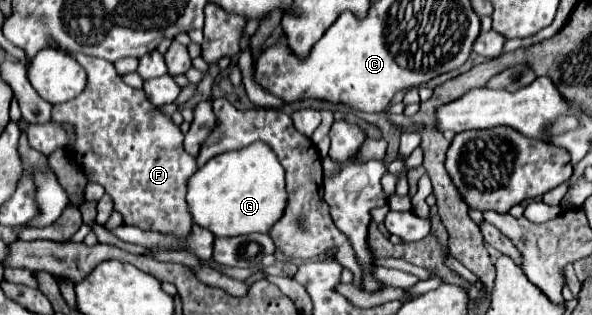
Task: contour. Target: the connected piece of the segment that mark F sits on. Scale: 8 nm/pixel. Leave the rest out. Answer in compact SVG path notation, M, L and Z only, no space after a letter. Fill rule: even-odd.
M73 55L83 69L87 71L87 87L83 93L67 103L53 105L53 119L47 125L31 125L27 131L29 145L43 155L49 155L55 147L67 147L69 137L61 129L61 123L73 123L77 127L77 141L75 141L75 161L87 173L89 181L97 181L105 187L111 195L115 209L123 215L125 225L135 225L141 229L153 231L169 231L175 235L187 235L191 229L191 213L187 209L185 193L187 193L187 179L197 171L195 157L183 151L183 133L171 121L171 117L161 115L149 103L141 89L133 89L125 85L115 71L113 63L97 57L87 55Z

